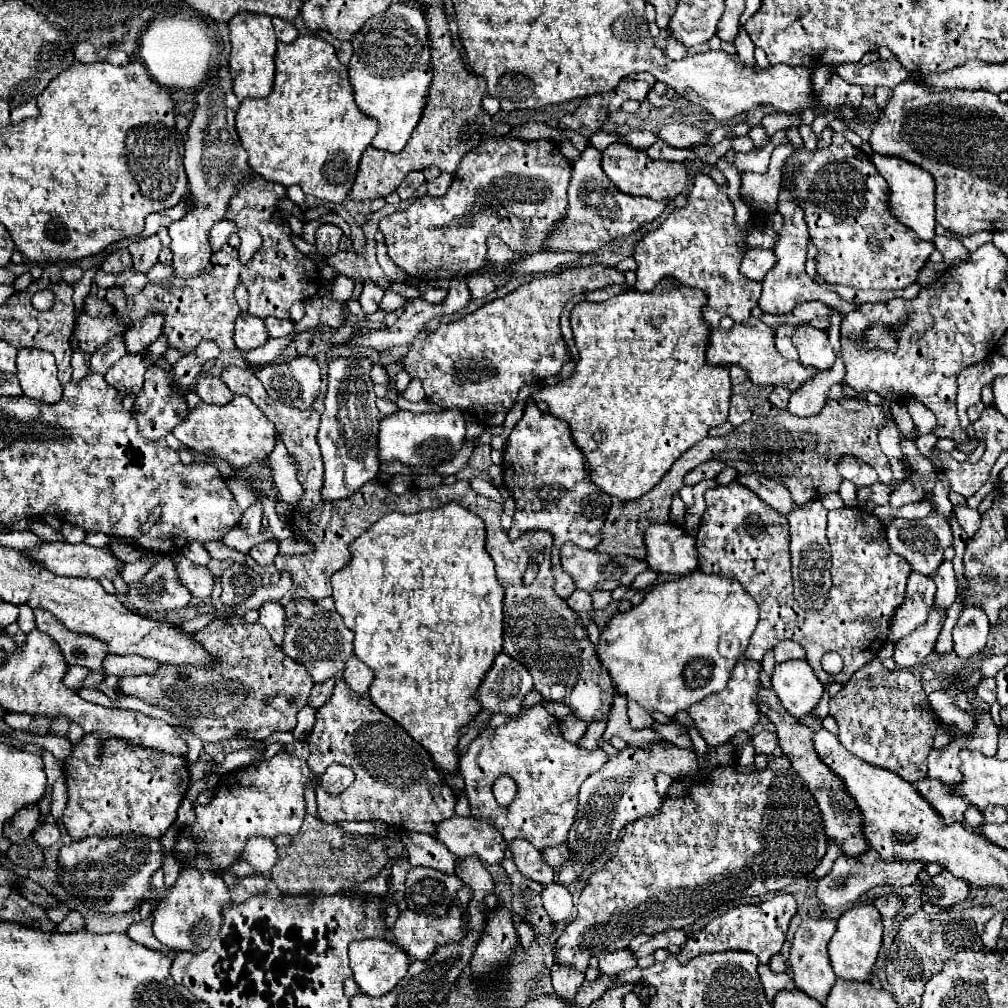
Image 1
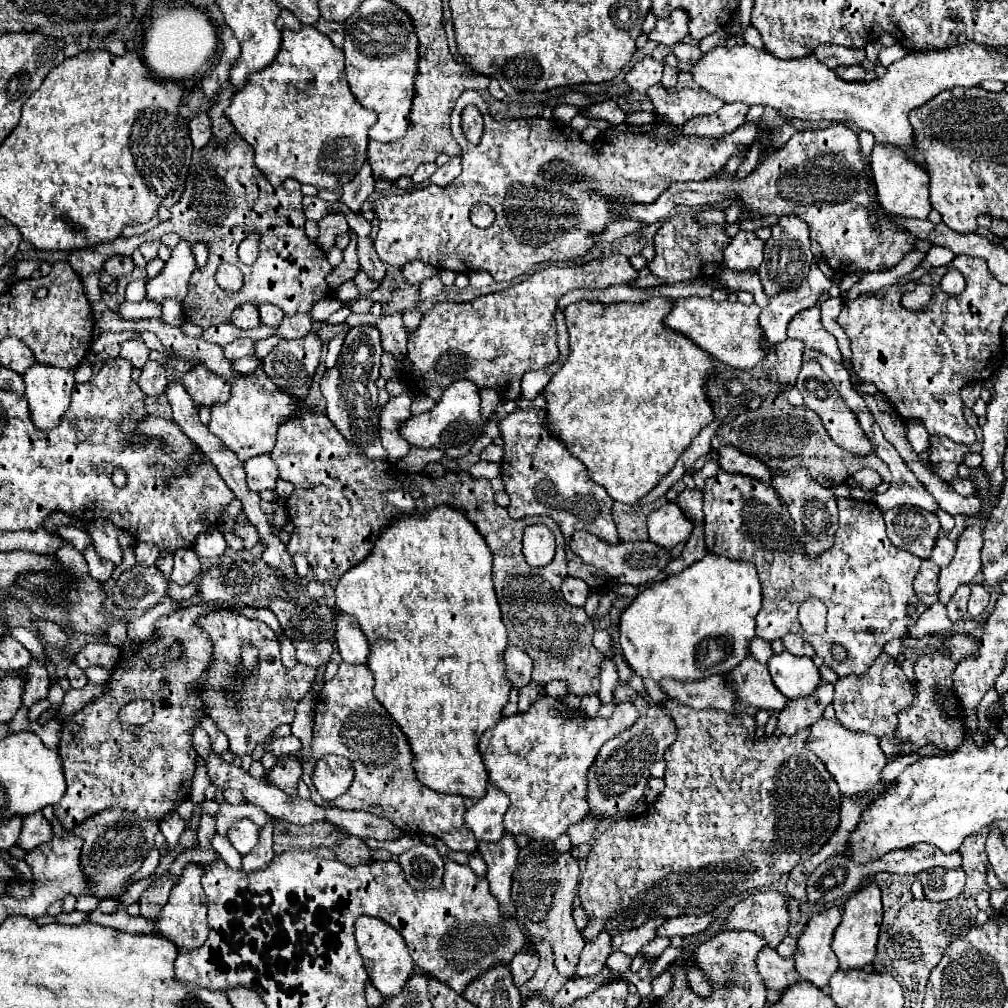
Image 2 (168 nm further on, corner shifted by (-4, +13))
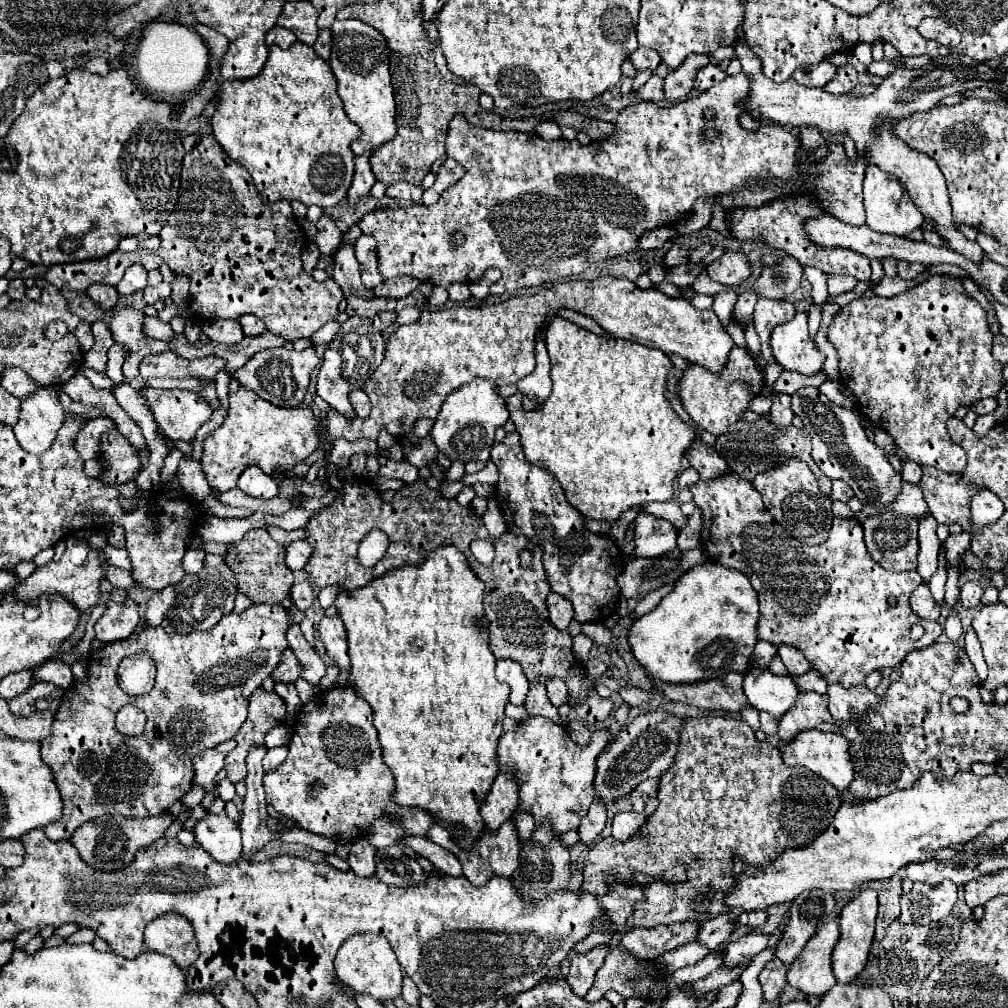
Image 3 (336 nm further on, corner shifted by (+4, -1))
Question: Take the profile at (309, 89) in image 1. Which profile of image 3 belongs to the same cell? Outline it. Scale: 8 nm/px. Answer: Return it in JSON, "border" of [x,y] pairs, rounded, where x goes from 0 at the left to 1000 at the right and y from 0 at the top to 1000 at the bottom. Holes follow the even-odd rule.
{"border":[[[291,42],[285,50],[269,46],[267,58],[253,77],[221,79],[215,93],[217,101],[209,115],[211,137],[229,159],[247,169],[263,202],[275,198],[297,198],[303,204],[313,202],[316,206],[328,206],[342,198],[352,169],[346,145],[358,129],[344,117],[338,105],[334,79],[330,77],[326,63],[318,60],[309,46],[303,46],[301,42]]]}

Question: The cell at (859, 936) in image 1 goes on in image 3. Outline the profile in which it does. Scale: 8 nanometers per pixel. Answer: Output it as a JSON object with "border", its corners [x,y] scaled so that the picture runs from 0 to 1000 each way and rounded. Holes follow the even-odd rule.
{"border":[[[860,881],[854,887],[850,887],[834,905],[832,909],[832,919],[834,919],[834,931],[826,942],[826,966],[830,974],[842,976],[844,972],[850,970],[850,966],[856,962],[860,948],[862,948],[862,938],[866,935],[866,925],[868,925],[868,911],[870,911],[870,885]]]}

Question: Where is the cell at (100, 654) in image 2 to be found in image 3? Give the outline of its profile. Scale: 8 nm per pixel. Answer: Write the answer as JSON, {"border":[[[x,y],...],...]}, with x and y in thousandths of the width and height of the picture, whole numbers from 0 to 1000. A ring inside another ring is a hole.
{"border":[[[49,655],[49,657],[41,659],[39,663],[35,663],[35,673],[41,677],[51,677],[61,683],[68,683],[70,675],[72,675],[70,663],[61,655]]]}

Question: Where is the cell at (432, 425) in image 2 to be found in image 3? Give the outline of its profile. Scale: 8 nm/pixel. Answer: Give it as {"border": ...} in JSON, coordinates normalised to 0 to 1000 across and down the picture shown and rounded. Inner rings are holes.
{"border":[[[473,375],[473,377],[459,381],[455,387],[447,389],[441,395],[438,409],[430,421],[428,435],[432,437],[432,442],[438,448],[441,448],[447,456],[457,456],[457,458],[479,456],[479,458],[483,458],[487,444],[489,444],[491,427],[501,423],[503,417],[505,417],[503,399],[501,399],[501,395],[497,395],[493,381]]]}

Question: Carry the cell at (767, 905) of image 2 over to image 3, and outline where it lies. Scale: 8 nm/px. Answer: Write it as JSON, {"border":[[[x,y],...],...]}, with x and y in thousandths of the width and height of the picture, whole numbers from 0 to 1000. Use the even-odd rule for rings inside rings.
{"border":[[[745,903],[745,905],[735,905],[735,917],[737,919],[757,919],[761,913],[761,905],[759,903]]]}

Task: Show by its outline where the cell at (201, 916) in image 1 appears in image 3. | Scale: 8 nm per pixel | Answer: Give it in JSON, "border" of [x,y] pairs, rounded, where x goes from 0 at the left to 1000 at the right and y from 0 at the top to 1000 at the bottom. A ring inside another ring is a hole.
{"border":[[[164,907],[164,911],[152,913],[144,921],[144,938],[150,944],[172,950],[180,962],[186,962],[197,950],[191,919],[184,911],[176,911],[176,907]]]}

